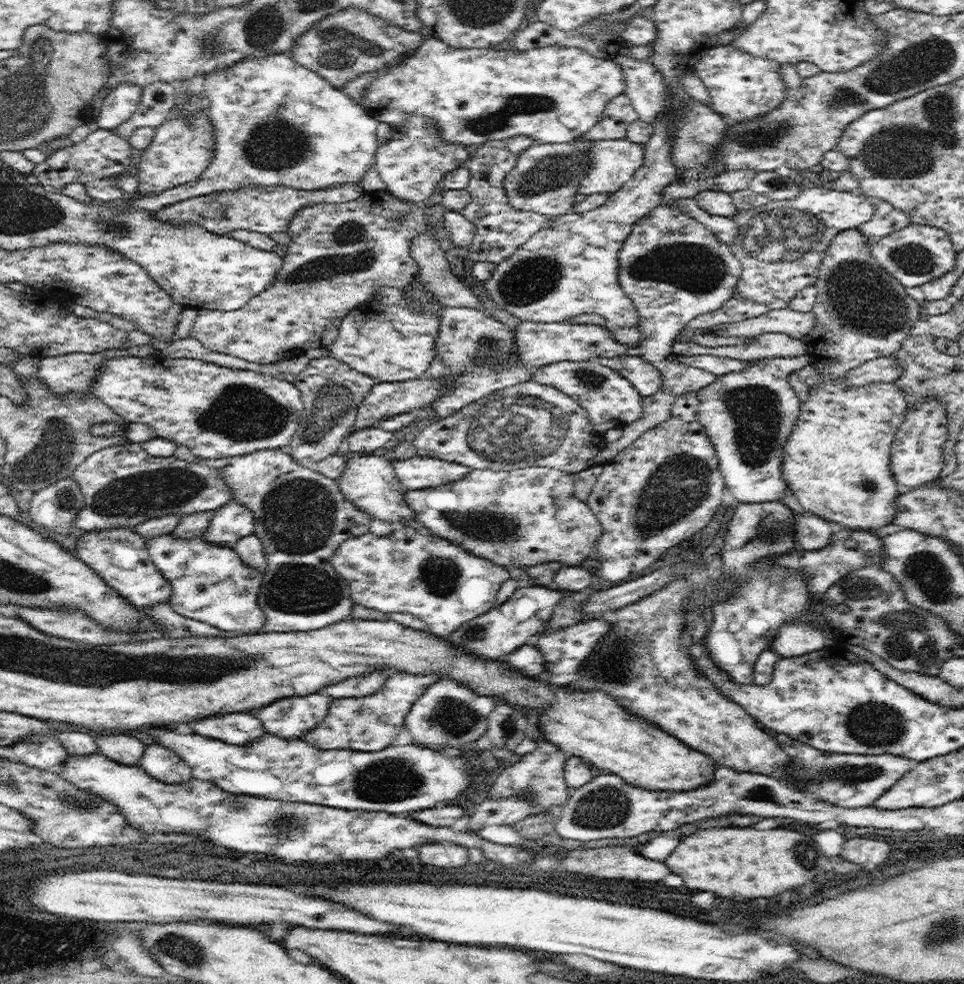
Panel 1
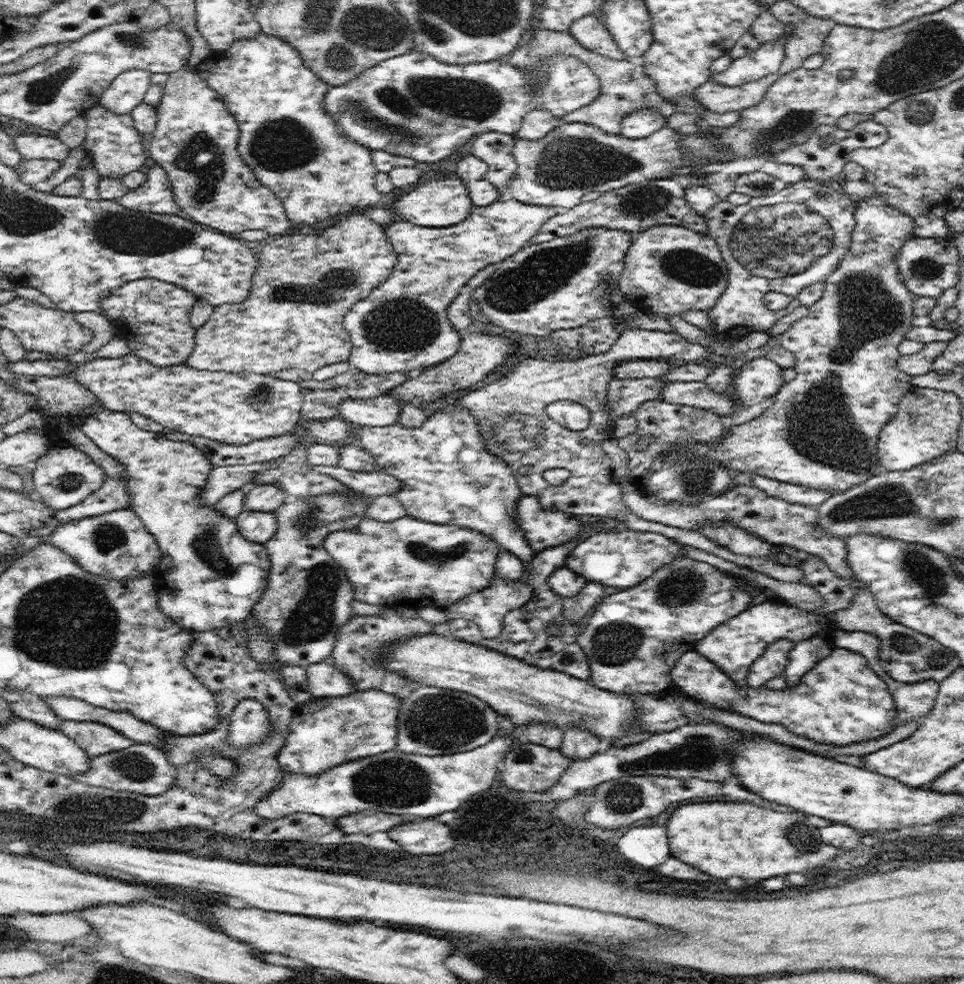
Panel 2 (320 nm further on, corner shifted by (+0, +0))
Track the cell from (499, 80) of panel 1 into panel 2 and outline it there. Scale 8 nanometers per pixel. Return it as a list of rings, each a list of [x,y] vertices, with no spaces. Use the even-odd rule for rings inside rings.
[[[410,50],[406,53],[402,53],[401,56],[391,57],[390,59],[376,64],[372,68],[368,68],[365,72],[362,72],[354,80],[346,82],[346,84],[341,84],[337,87],[329,87],[329,91],[325,94],[324,106],[326,112],[333,117],[338,124],[338,127],[342,129],[342,133],[346,133],[346,137],[350,137],[352,141],[369,148],[370,150],[383,150],[388,154],[393,154],[394,156],[407,156],[408,158],[414,158],[417,162],[430,162],[436,163],[446,156],[455,154],[469,146],[469,143],[480,136],[480,134],[486,134],[486,132],[500,132],[503,134],[515,135],[521,128],[521,122],[524,115],[529,110],[534,109],[546,109],[550,111],[555,117],[562,120],[564,115],[570,115],[579,108],[588,106],[601,92],[601,84],[599,83],[596,74],[592,73],[588,66],[580,63],[576,57],[566,57],[565,54],[557,54],[556,57],[550,57],[548,61],[540,61],[540,67],[538,67],[540,72],[544,72],[547,81],[543,88],[537,88],[533,86],[534,75],[530,75],[530,70],[528,69],[516,69],[508,58],[502,58],[499,60],[490,61],[488,63],[471,63],[471,64],[446,64],[440,60],[434,59],[434,57],[427,54],[427,52],[418,52],[417,50]]]

